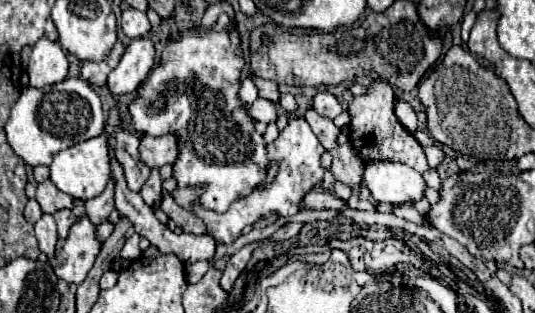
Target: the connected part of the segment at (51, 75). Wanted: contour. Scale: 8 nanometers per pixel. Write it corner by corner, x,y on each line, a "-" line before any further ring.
40,39
32,47
32,55
30,55
30,63
28,63
26,71
28,71
32,87
54,85
54,83
66,79
68,59
58,43

